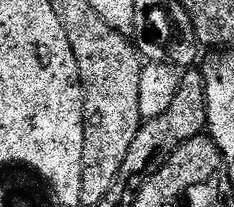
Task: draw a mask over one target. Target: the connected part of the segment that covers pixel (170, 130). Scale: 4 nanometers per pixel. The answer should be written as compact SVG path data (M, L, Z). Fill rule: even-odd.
M199 67L189 68L181 75L178 94L174 94L174 102L171 106L159 118L143 121L138 134L134 134L134 142L126 154L123 175L127 177L134 175L135 172L147 173L148 164L152 163L152 165L162 166L183 144L201 135L207 127L204 73Z

